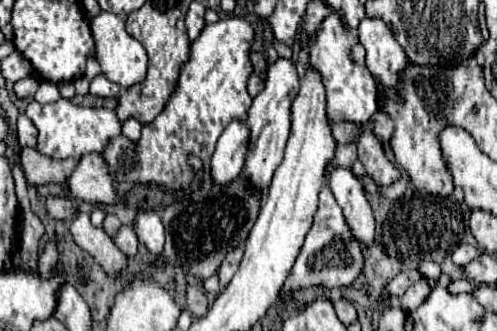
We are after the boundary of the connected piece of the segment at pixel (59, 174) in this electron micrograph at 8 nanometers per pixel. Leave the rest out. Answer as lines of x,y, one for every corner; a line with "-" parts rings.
25,147
21,153
23,153
21,161
23,161
25,177
33,185
39,183
65,185
65,179
69,177
71,169
77,165
73,159
47,159
47,155
31,147

